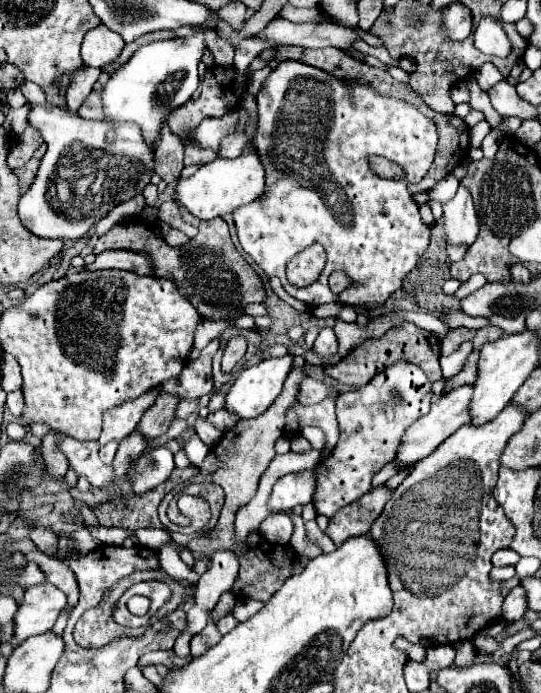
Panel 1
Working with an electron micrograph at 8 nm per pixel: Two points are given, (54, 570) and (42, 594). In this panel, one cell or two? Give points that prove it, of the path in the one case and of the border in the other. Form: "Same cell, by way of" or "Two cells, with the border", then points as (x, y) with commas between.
Two cells, with the border (45, 582), (50, 583), (50, 585), (53, 585), (54, 587), (58, 586), (66, 594), (67, 603), (64, 609)

